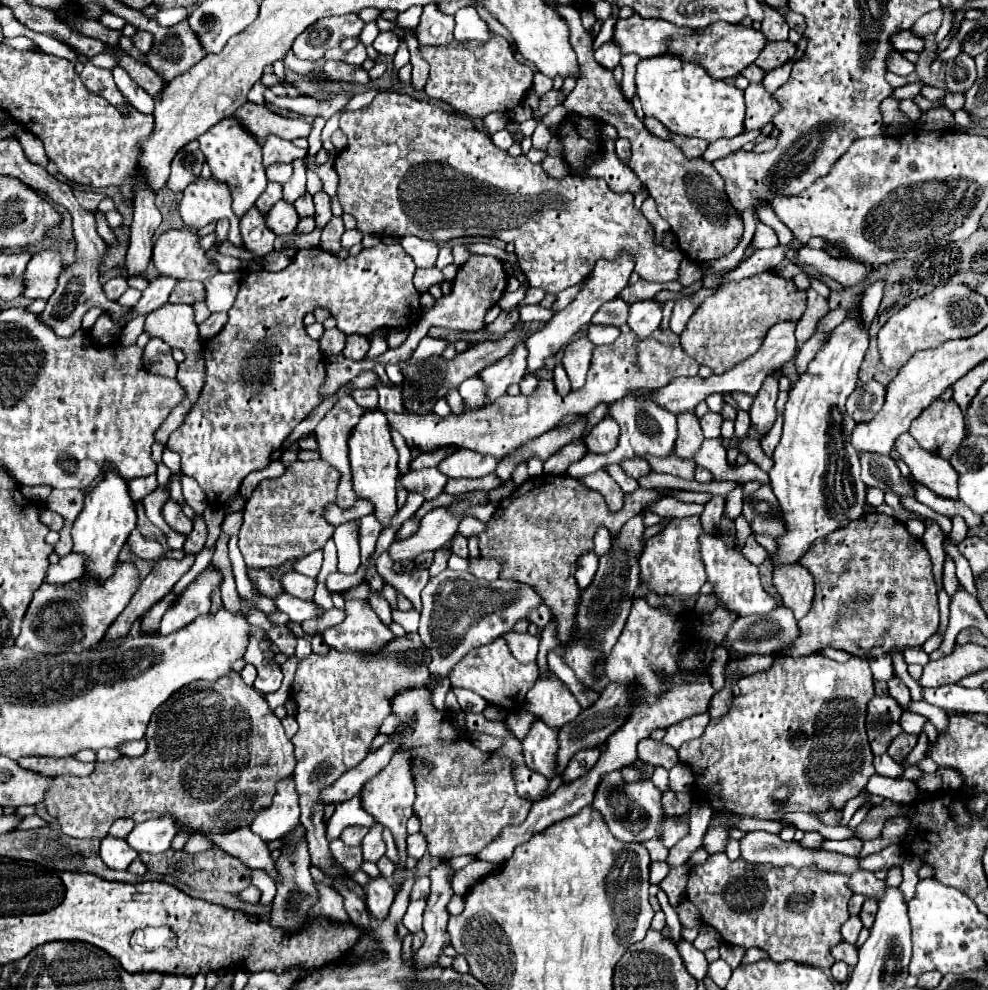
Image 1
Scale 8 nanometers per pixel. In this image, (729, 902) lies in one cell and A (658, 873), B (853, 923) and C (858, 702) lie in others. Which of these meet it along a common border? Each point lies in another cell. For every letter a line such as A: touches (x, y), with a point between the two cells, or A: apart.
A: apart
B: touches (841, 928)
C: touches (716, 853)

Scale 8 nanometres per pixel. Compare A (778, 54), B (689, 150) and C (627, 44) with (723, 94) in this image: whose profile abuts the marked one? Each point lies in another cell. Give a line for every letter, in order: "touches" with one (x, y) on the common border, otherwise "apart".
A: apart
B: touches (691, 136)
C: touches (652, 56)

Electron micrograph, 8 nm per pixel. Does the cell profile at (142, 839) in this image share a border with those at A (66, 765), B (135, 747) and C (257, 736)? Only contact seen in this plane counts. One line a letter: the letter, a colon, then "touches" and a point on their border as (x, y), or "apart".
A: apart
B: apart
C: touches (161, 816)

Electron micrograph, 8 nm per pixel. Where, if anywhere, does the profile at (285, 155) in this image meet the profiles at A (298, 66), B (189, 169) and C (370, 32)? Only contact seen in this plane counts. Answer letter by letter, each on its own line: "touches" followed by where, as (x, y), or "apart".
A: apart
B: apart
C: apart

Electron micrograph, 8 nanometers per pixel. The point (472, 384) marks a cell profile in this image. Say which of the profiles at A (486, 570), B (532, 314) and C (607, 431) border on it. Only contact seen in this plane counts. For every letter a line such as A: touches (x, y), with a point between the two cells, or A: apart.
A: apart
B: apart
C: apart

